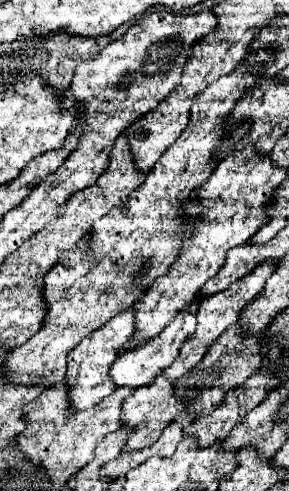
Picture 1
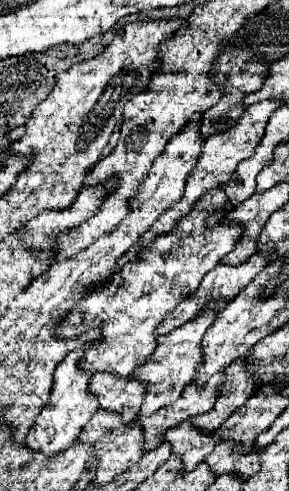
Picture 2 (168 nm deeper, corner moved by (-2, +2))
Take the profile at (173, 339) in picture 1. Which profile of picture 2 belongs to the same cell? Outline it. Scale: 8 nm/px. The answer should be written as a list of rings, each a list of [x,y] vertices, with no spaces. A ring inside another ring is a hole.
[[[92,374],[90,390],[98,396],[100,408],[114,410],[130,422],[144,402],[144,382],[136,378],[116,378],[116,374]]]

